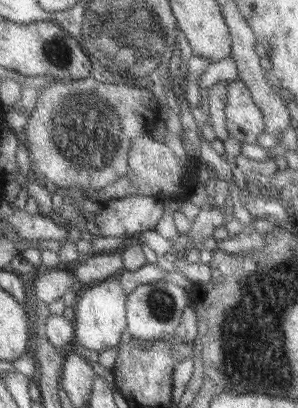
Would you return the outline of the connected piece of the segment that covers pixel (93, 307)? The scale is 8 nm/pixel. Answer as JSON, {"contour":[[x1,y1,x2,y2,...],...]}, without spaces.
{"contour":[[109,278,96,285,89,285,82,296,73,305,73,336,76,344,100,353,116,346,125,330,126,292,123,292,120,282,116,278]]}

